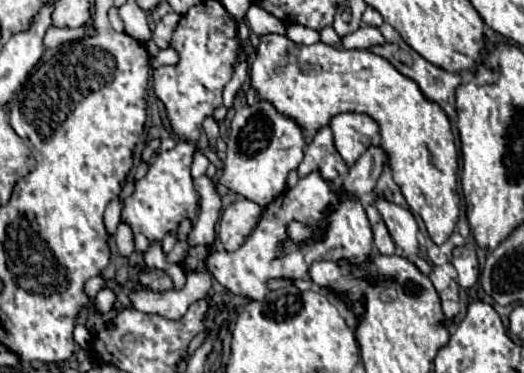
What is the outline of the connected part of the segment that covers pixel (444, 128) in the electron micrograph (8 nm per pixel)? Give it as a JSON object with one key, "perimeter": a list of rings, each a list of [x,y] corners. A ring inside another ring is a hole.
{"perimeter":[[[267,34],[261,38],[257,48],[257,58],[251,66],[251,86],[259,100],[271,102],[279,114],[295,120],[303,130],[317,132],[327,126],[333,116],[341,112],[365,112],[380,127],[380,146],[389,154],[389,166],[395,182],[401,186],[407,204],[413,214],[419,214],[425,222],[425,228],[435,244],[443,244],[455,230],[459,216],[459,191],[457,190],[458,150],[454,138],[451,138],[449,118],[443,110],[425,100],[419,86],[399,74],[385,58],[371,54],[369,50],[343,50],[333,48],[325,42],[311,46],[295,44],[281,34]]]}

